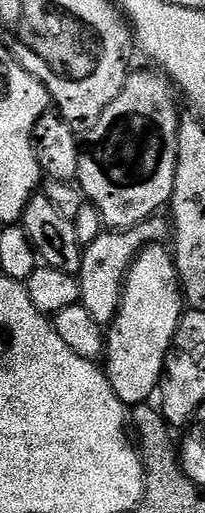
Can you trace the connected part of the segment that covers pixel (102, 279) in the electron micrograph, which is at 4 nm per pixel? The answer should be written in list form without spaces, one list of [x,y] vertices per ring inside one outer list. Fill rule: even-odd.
[[[151,217],[135,227],[106,229],[100,237],[96,237],[96,241],[85,244],[82,264],[76,278],[82,294],[81,305],[84,309],[88,309],[88,313],[92,313],[92,317],[98,323],[109,325],[117,317],[122,306],[122,289],[126,285],[126,275],[134,263],[134,258],[145,247],[162,245],[167,242],[168,223],[165,218],[163,219]]]

